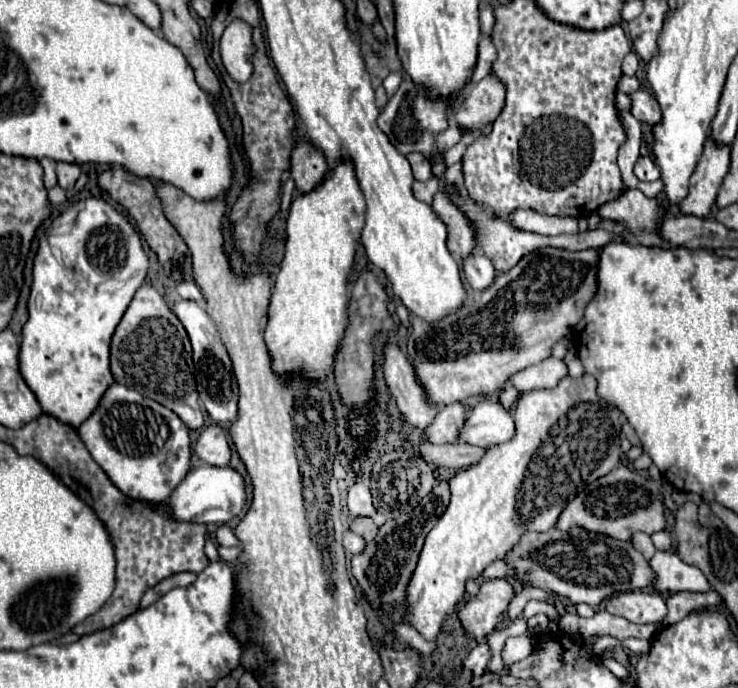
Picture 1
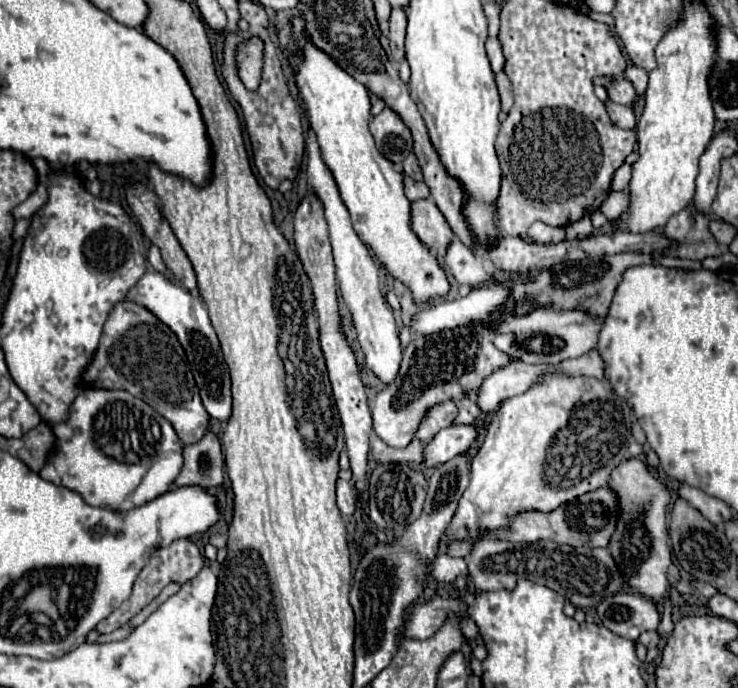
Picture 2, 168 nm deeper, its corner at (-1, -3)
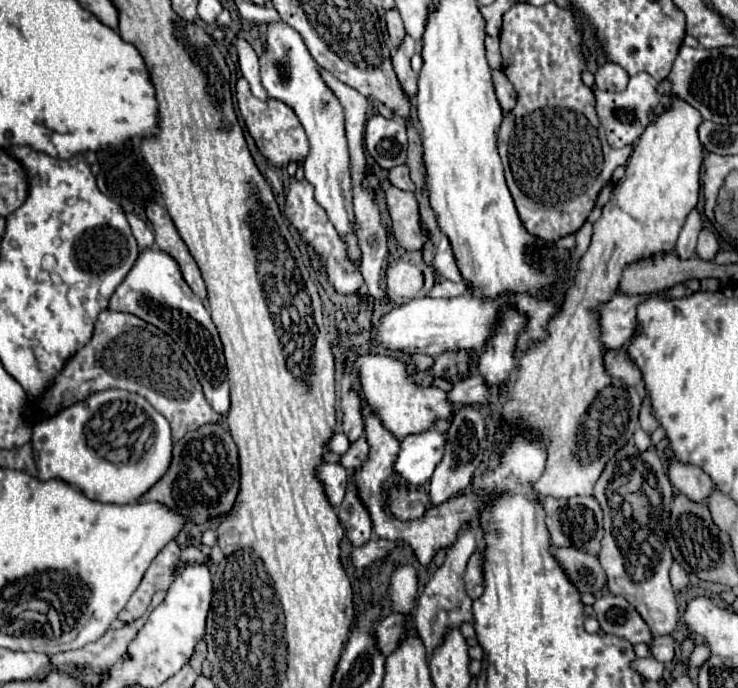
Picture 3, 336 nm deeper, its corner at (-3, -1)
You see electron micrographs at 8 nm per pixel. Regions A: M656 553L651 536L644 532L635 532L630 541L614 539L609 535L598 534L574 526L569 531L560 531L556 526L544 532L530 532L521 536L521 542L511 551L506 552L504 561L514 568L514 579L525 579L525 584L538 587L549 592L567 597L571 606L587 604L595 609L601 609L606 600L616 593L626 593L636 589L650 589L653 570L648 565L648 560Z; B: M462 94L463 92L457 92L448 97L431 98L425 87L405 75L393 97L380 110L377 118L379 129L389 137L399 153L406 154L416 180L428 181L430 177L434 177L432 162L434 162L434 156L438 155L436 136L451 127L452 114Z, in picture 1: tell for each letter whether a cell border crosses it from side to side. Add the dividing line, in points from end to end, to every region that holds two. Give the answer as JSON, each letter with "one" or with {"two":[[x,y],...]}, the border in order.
{"A":{"two":[[631,540],[630,542],[647,560]]},"B":{"two":[[406,154],[412,151],[420,152],[431,162]]}}

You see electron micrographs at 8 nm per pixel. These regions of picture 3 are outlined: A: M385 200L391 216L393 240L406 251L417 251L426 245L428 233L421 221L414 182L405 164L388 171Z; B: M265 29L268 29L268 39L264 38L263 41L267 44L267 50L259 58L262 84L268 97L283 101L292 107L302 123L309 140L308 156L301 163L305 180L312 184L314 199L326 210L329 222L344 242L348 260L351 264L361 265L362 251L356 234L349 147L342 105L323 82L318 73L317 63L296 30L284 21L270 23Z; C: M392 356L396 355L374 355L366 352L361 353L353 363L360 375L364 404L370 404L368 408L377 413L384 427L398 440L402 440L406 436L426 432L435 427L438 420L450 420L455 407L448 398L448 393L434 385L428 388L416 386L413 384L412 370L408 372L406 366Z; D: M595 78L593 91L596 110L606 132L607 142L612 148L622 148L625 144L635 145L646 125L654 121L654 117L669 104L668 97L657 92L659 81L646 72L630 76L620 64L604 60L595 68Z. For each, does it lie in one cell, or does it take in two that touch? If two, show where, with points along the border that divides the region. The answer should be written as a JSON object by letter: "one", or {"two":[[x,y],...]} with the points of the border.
{"A":{"two":[[388,185],[391,184],[401,189],[414,191]]},"B":"one","C":"one","D":{"two":[[631,76],[627,86],[621,91],[615,92],[594,88]]}}

